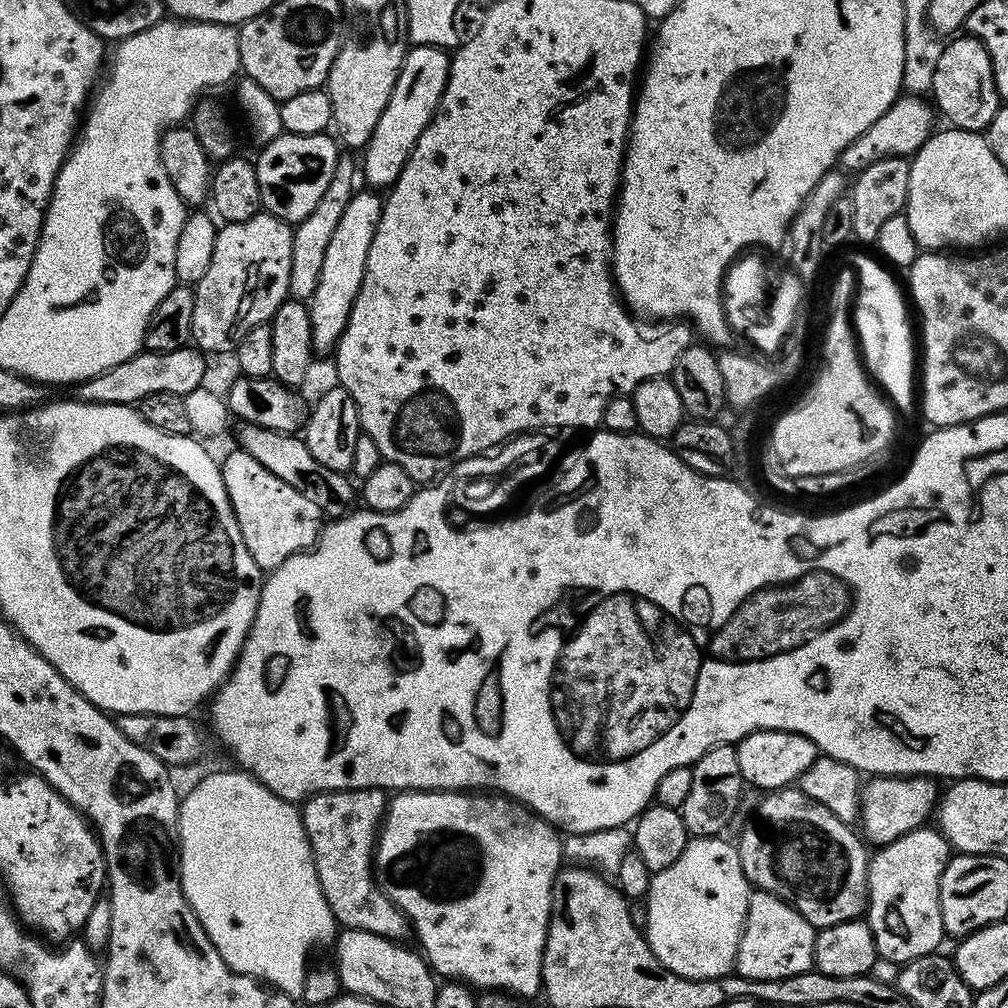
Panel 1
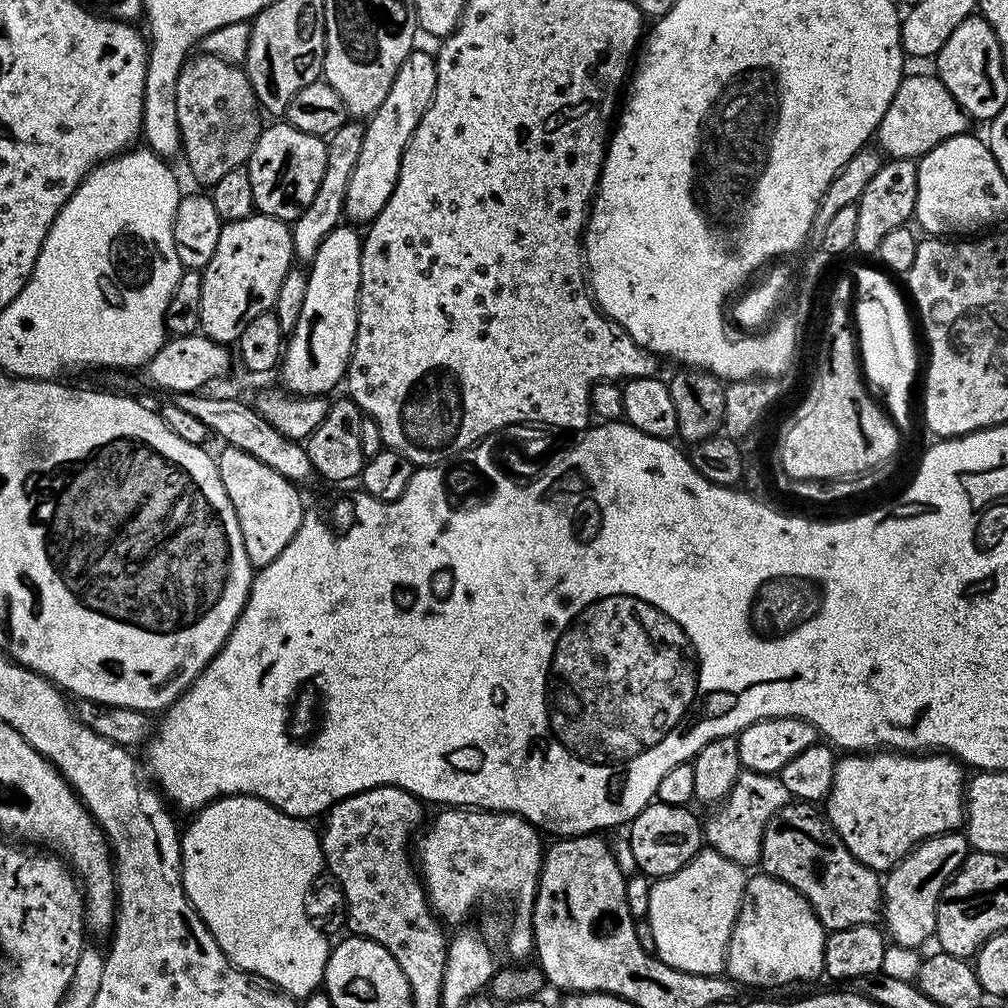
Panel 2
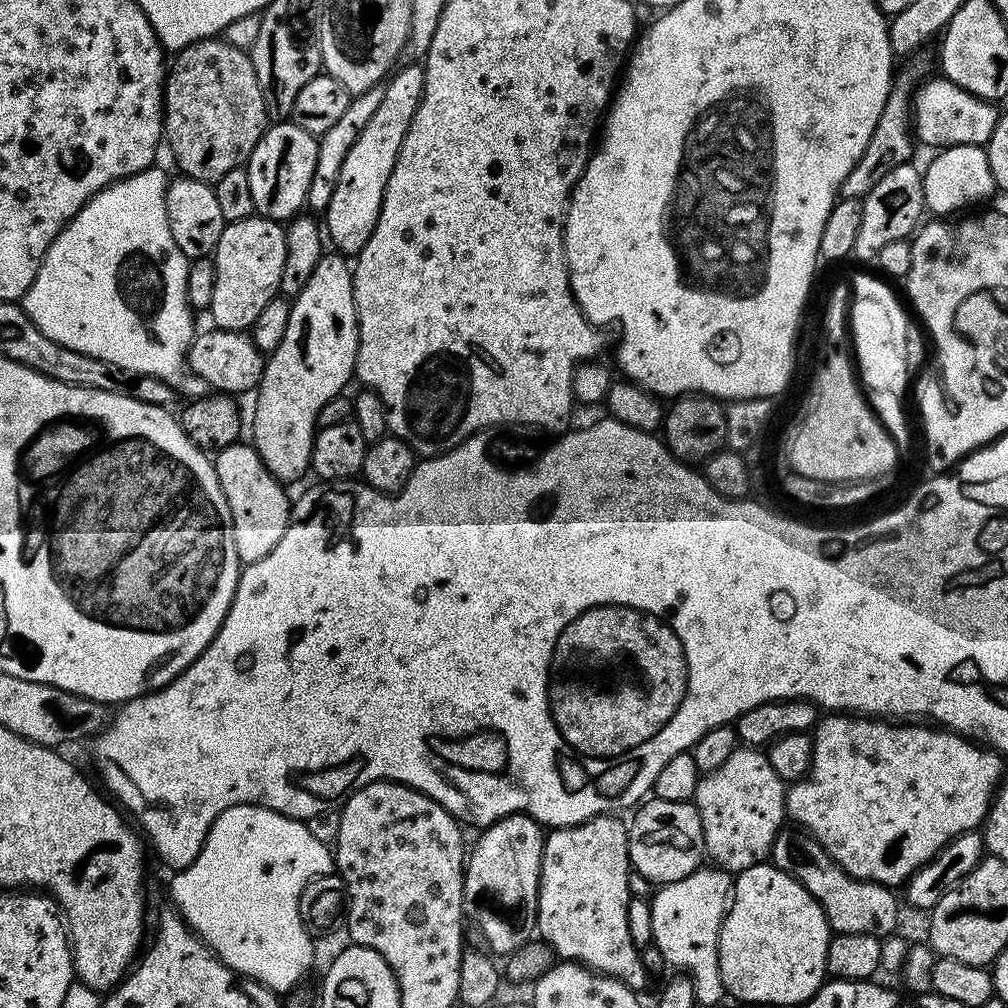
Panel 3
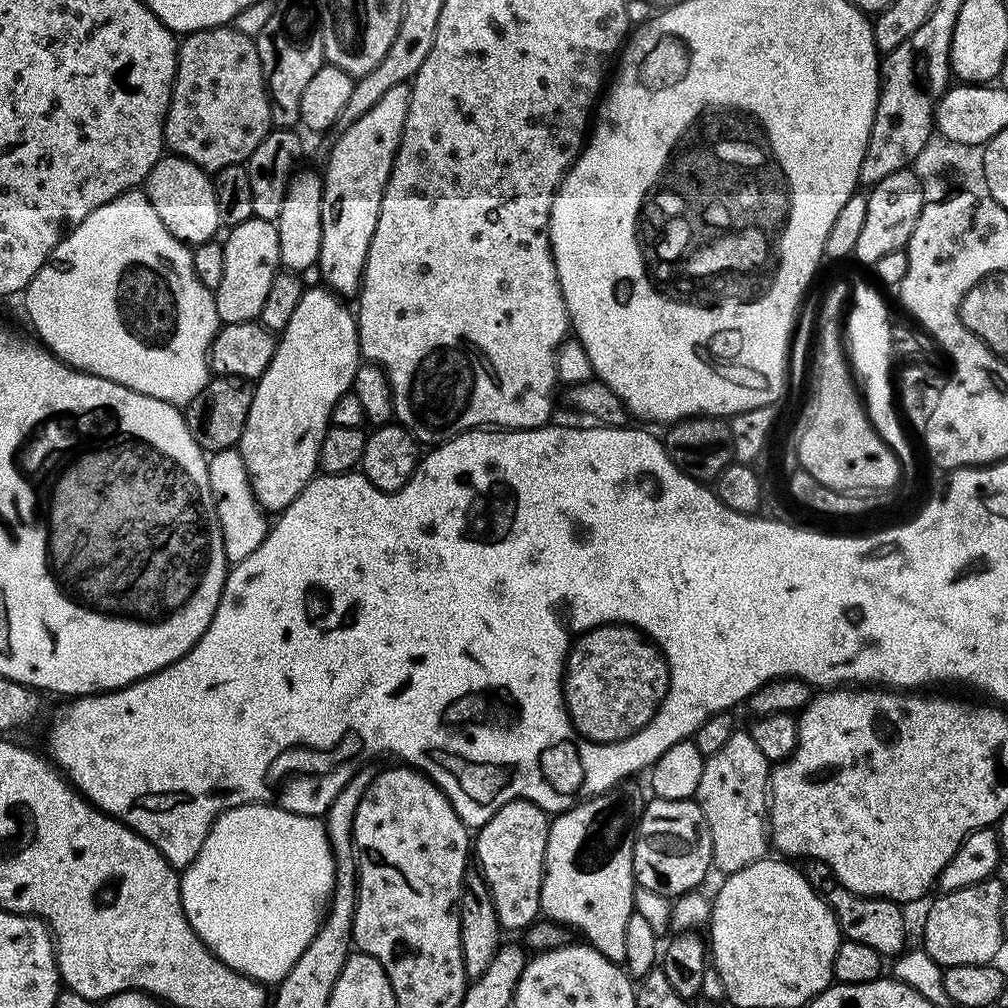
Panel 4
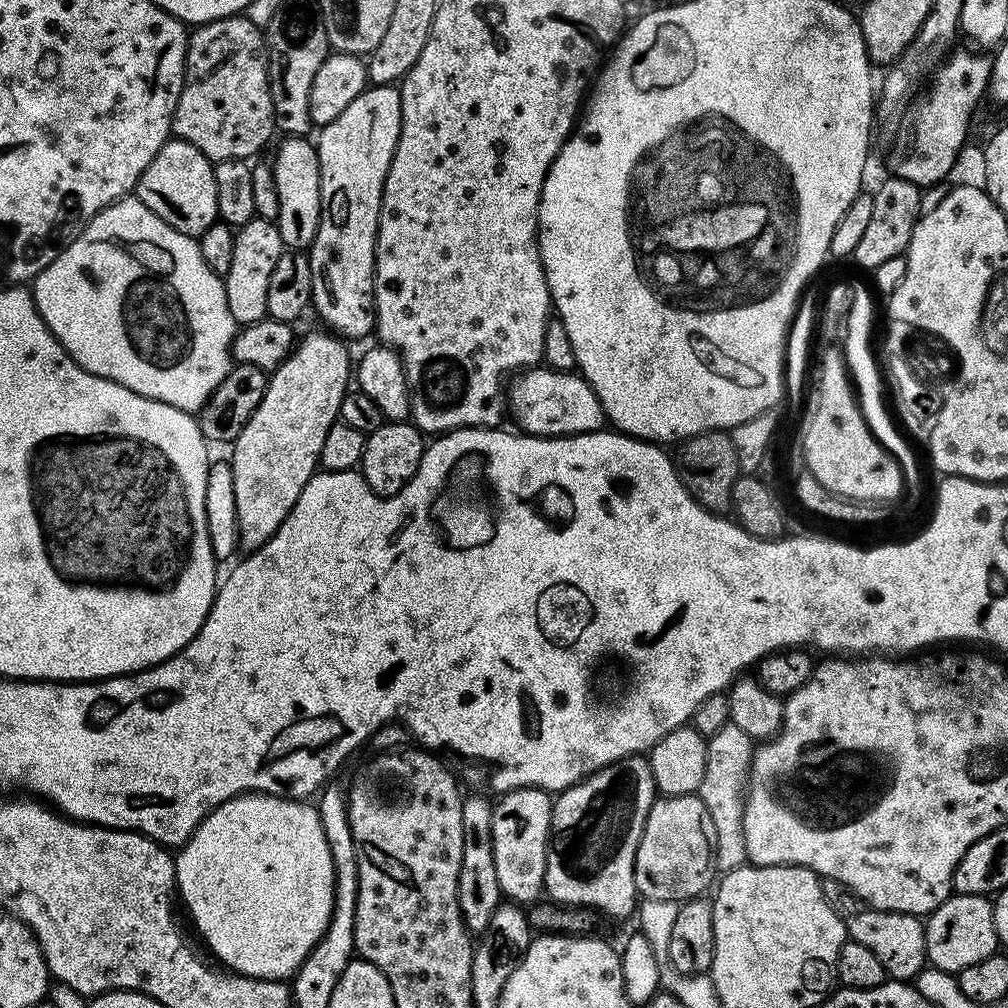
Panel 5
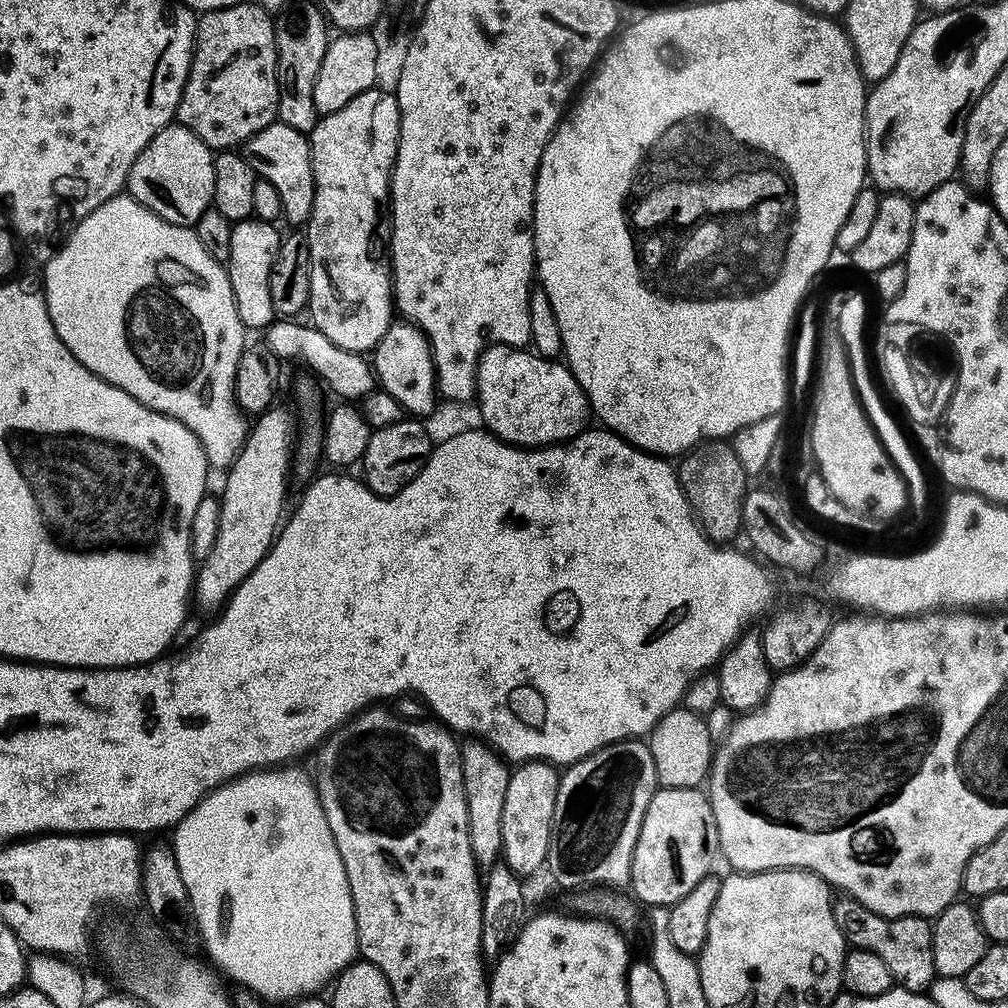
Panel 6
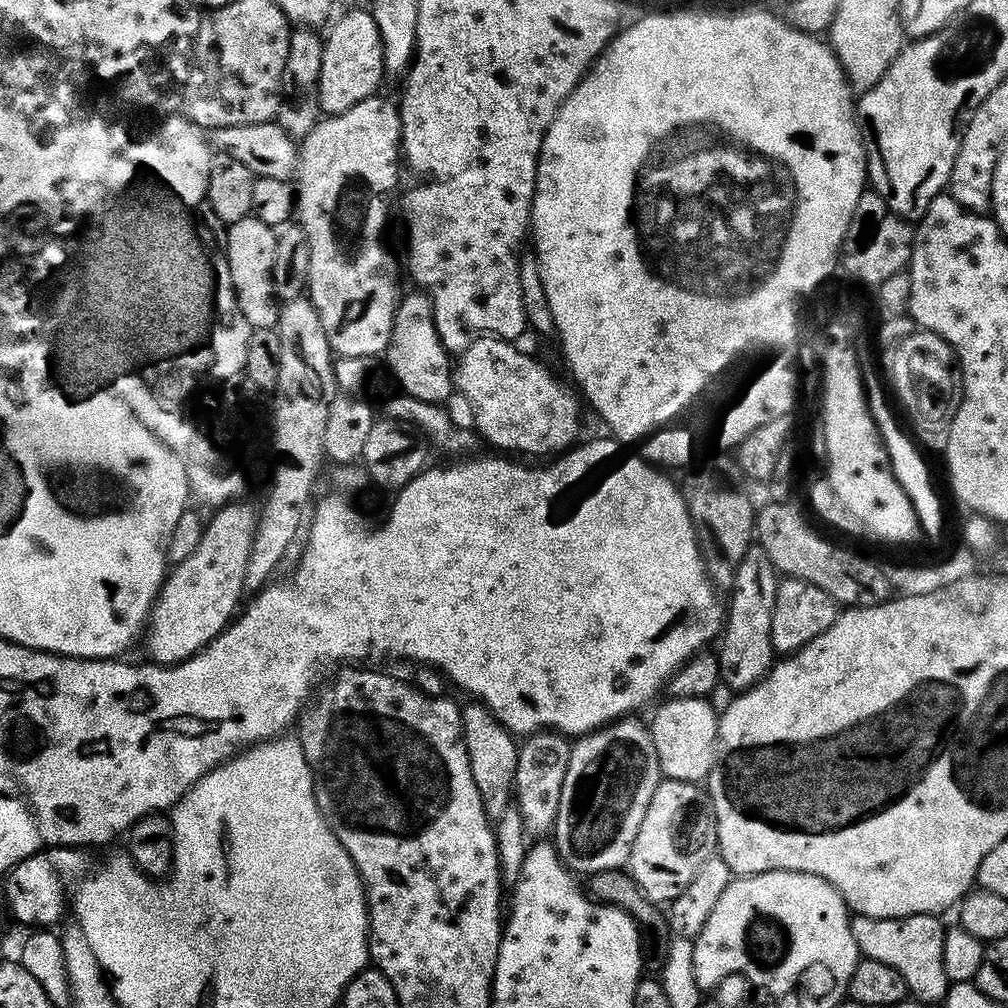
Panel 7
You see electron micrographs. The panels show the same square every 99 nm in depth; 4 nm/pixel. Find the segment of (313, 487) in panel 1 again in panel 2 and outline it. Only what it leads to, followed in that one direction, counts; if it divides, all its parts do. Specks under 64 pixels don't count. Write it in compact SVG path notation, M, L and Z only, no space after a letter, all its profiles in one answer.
M203 391L175 393L174 403L194 414L194 418L206 422L209 433L213 437L221 436L223 443L230 448L237 448L270 466L270 470L278 470L282 478L291 480L293 484L303 485L303 480L313 479L312 463L308 457L308 449L303 443L284 436L251 403L243 404L240 400L231 400L228 396L204 396Z

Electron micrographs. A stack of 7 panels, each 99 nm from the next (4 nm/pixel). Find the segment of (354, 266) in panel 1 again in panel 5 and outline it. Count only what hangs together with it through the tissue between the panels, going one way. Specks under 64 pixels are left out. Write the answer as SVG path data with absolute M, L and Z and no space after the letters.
M312 332L301 340L299 337L298 343L289 352L288 359L281 362L275 372L269 375L266 394L262 402L258 402L258 410L254 410L250 422L242 426L242 434L238 434L231 445L230 463L234 478L239 547L245 553L261 548L276 533L278 526L282 526L282 522L290 514L294 502L298 502L298 494L302 494L306 482L310 482L310 478L316 475L322 442L326 442L326 430L337 423L342 398L350 391L350 373L354 364L351 359L348 361L348 348L344 345L347 343L339 335L324 332Z

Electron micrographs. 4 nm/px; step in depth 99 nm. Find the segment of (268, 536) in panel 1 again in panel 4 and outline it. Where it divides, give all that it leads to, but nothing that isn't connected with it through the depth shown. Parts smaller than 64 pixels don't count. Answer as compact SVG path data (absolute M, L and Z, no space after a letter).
M235 447L211 453L207 457L207 462L210 490L216 500L216 513L222 530L226 558L229 565L234 565L242 562L242 558L250 558L250 554L254 554L254 550L262 546L270 527L270 520L256 500L244 459Z

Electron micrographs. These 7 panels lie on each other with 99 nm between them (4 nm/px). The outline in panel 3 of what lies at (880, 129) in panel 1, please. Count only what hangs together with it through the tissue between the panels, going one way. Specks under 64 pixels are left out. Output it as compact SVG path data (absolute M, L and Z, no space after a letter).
M937 78L925 79L912 95L912 127L917 141L929 144L932 150L954 146L987 145L998 119L997 105L978 98L954 82Z

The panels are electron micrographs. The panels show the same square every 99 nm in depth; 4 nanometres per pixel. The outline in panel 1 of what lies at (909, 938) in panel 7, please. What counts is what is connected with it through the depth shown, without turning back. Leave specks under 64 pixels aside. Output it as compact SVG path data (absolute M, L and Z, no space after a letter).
M799 787L781 788L778 792L767 793L763 799L757 806L756 813L749 818L748 825L741 830L740 840L738 839L742 870L749 885L791 904L817 930L834 926L838 922L861 919L868 907L870 852L865 841L859 835L856 837L849 825L834 818L834 814L830 814L826 806L806 798Z

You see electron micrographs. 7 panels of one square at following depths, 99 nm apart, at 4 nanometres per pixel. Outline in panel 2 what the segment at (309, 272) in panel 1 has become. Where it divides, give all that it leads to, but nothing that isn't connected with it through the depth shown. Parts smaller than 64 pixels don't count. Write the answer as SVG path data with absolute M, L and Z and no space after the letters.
M360 122L343 124L333 136L327 137L326 171L322 174L322 183L318 185L318 194L314 194L314 202L310 202L310 206L306 206L306 210L302 210L302 214L290 224L292 254L297 261L310 262L314 254L318 254L318 246L322 246L326 234L341 227L345 219L346 186L350 186L350 174L354 174L354 165L358 163L363 137L364 124Z

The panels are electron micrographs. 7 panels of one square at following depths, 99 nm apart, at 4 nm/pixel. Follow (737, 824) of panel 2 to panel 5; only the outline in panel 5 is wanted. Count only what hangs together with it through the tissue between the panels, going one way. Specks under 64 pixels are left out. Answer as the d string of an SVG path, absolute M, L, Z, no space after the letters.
M728 721L717 734L710 736L707 744L706 774L699 783L696 793L706 806L714 822L716 836L716 866L719 871L741 868L747 861L743 836L743 796L748 772L752 766L754 741L744 730Z

